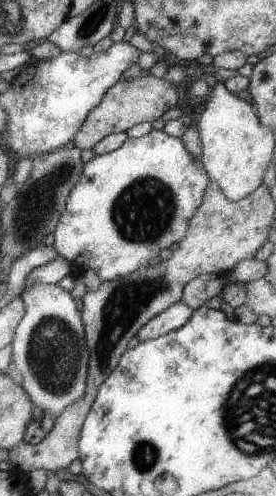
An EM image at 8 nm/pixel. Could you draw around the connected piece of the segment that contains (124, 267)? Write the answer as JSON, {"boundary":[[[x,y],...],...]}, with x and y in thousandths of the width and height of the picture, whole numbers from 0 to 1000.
{"boundary":[[[547,262],[511,278],[446,276],[446,294],[395,310],[359,310],[308,335],[308,353],[264,383],[221,454],[199,468],[199,500],[297,546],[351,544],[377,567],[424,567],[504,544],[504,532],[569,516],[576,504],[656,488],[696,440],[739,407],[764,361],[692,310],[659,278]]]}

